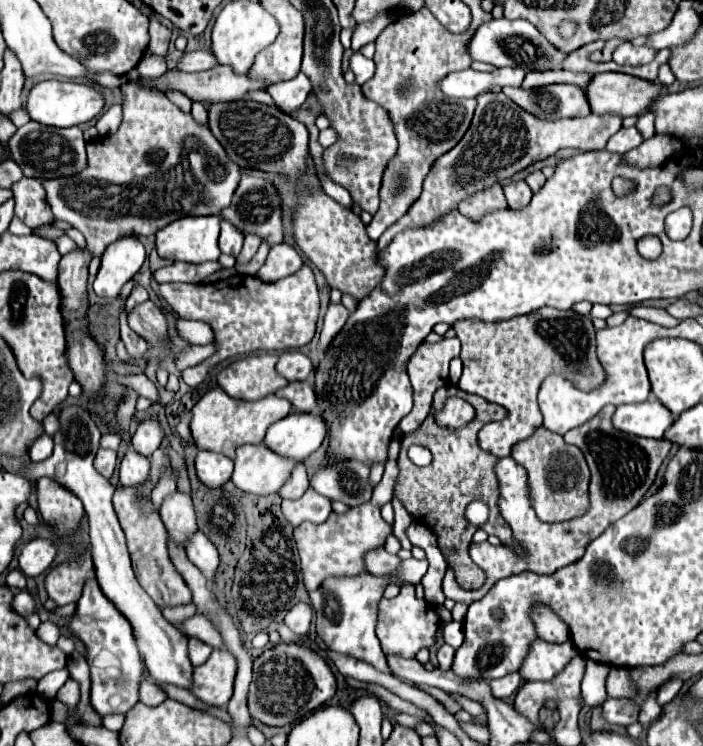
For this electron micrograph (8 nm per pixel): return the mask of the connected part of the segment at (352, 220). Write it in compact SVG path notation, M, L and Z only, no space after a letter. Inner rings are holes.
M324 192L302 194L294 212L294 238L310 262L324 272L326 282L340 292L352 294L356 302L368 296L368 292L372 292L384 276L384 268L380 268L378 260L374 260L378 256L376 242L368 238L362 220Z

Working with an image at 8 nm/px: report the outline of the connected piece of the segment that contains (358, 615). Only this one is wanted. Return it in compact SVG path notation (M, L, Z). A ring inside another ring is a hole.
M408 558L400 562L398 570L394 570L392 576L374 576L370 572L362 572L358 576L332 576L332 578L326 578L318 590L308 592L312 608L316 612L316 632L326 642L326 648L370 662L380 672L390 672L386 664L386 656L374 634L376 620L378 620L378 602L382 600L384 588L392 580L420 584L426 570L428 570L428 560Z

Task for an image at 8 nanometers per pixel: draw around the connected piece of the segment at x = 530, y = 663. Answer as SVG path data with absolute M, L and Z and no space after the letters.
M536 640L530 648L528 660L524 660L520 668L520 674L524 680L552 680L556 672L560 672L576 654L578 652L572 642L552 644L546 640Z

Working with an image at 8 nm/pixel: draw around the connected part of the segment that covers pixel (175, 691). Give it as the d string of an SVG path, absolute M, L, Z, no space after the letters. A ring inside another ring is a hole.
M158 684L164 692L166 692L166 696L168 698L174 698L174 700L178 700L178 702L184 702L186 706L194 706L194 708L208 708L206 704L202 704L200 700L196 700L188 690L182 690L182 688L178 688L178 686L170 686L170 684Z

